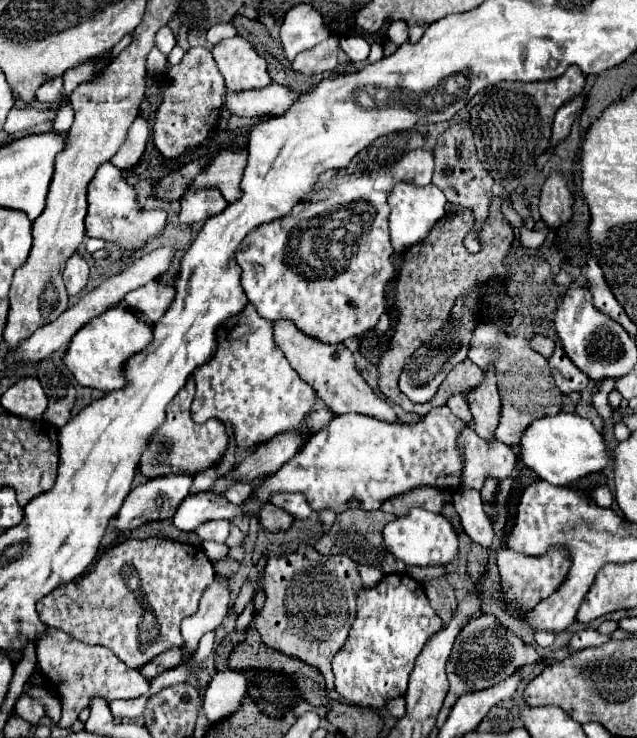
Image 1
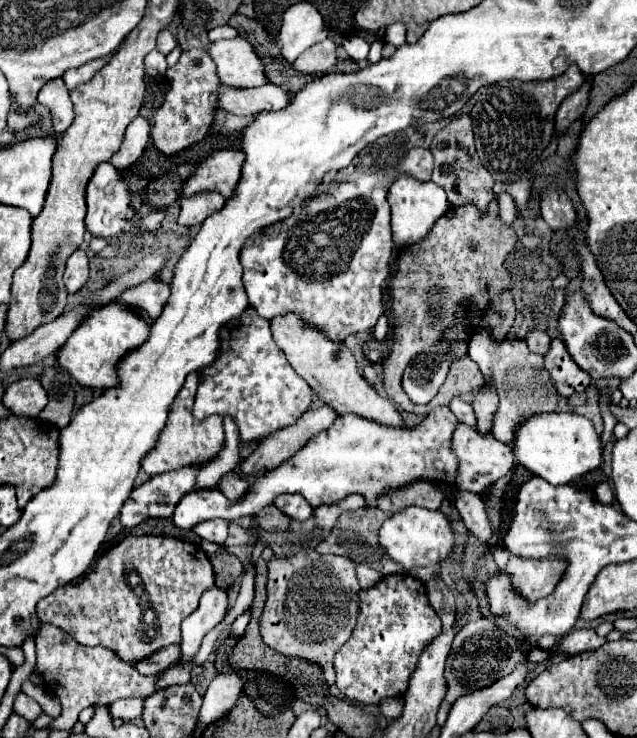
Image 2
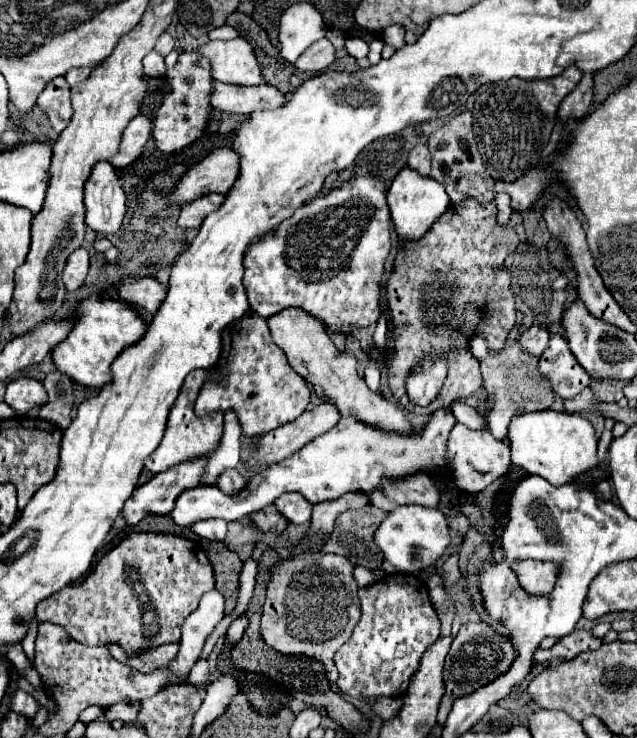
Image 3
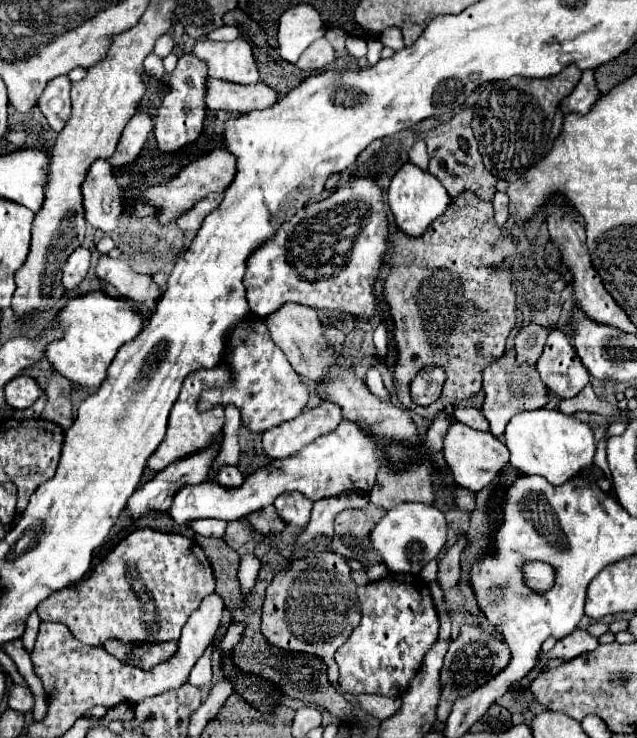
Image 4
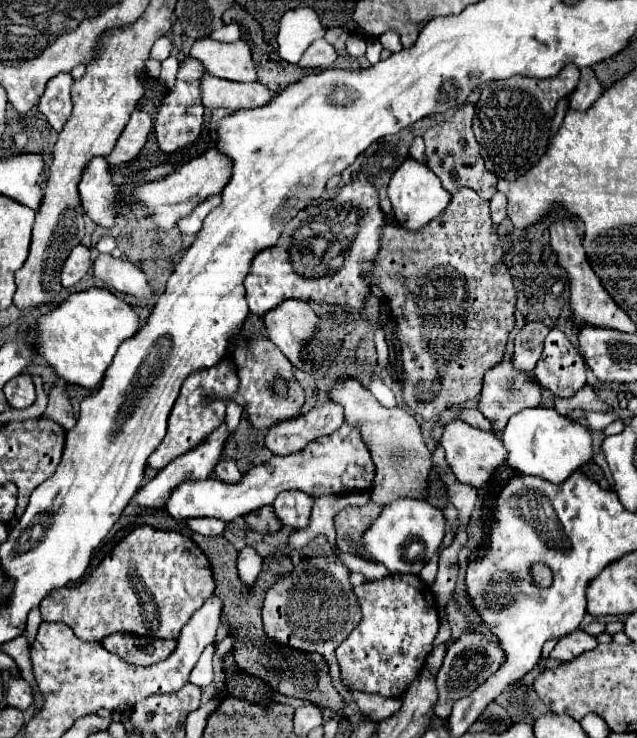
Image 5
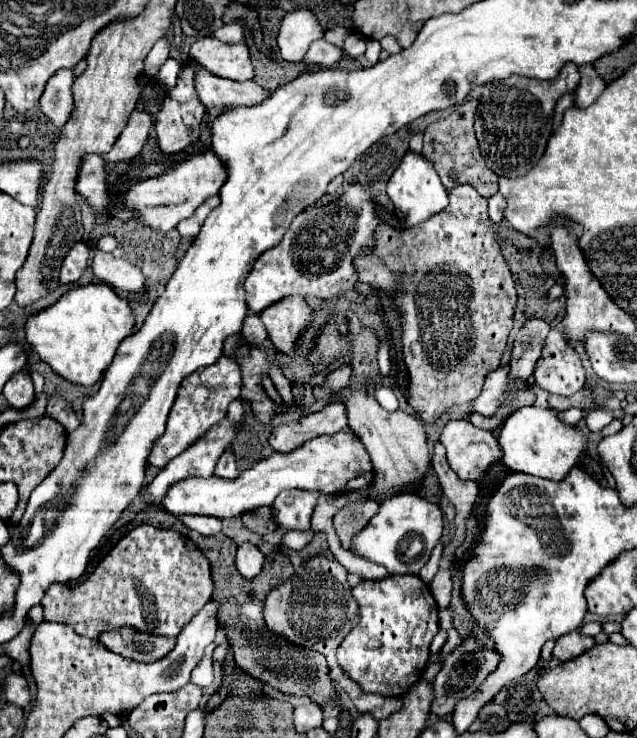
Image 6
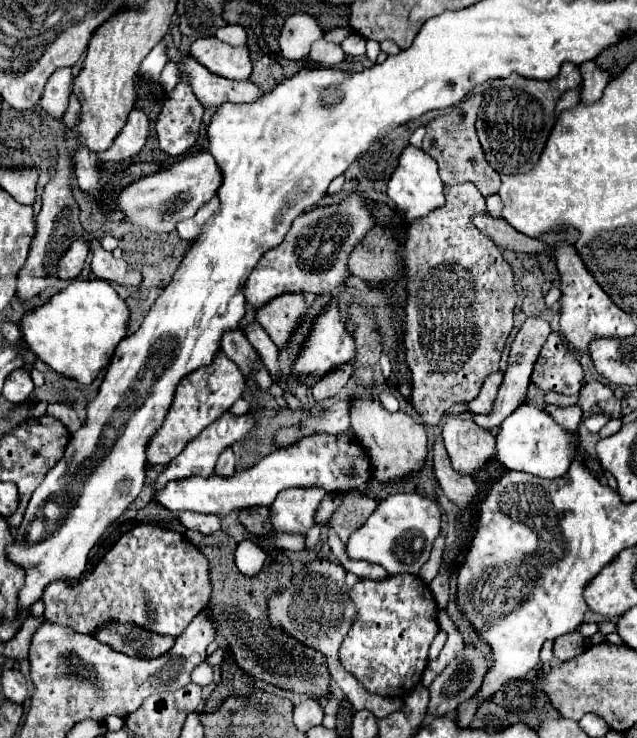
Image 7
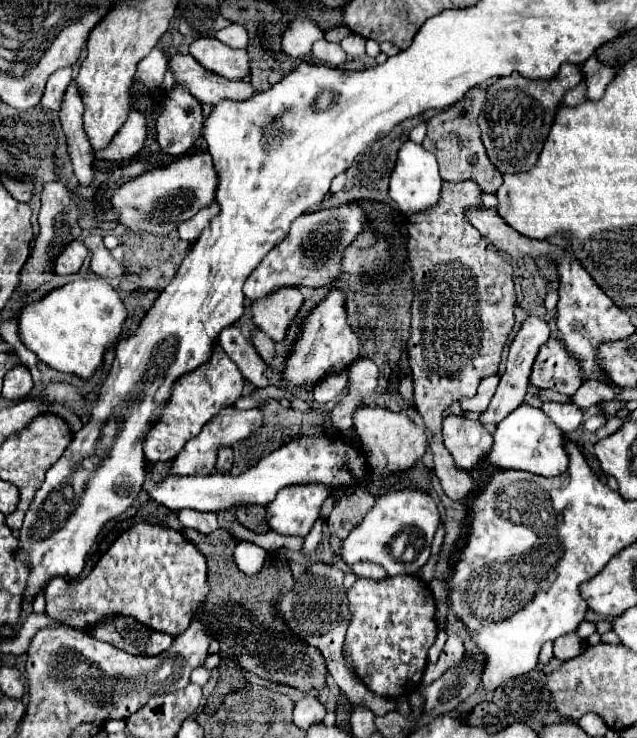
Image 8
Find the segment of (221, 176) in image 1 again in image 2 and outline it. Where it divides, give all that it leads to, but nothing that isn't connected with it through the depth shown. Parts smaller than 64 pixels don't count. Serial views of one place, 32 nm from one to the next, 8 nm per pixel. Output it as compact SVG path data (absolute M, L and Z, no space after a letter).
M220 150L206 158L196 174L186 180L182 196L192 196L196 192L218 190L226 200L236 194L236 184L242 174L244 152Z

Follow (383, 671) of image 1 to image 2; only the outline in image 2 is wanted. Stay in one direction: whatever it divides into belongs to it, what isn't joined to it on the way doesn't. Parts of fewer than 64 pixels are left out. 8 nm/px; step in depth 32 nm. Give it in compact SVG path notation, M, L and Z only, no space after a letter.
M392 574L384 576L376 586L358 592L358 620L352 630L348 642L336 652L334 656L334 670L336 670L336 688L344 698L362 702L362 704L380 704L384 698L402 696L408 686L408 678L416 668L416 660L422 650L434 640L436 634L442 632L442 622L438 614L432 610L426 588L420 580L408 574Z

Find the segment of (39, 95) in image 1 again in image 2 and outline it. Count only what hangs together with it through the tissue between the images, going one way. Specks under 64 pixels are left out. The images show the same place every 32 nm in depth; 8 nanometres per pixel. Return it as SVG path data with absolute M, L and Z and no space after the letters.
M54 78L46 82L38 92L38 102L46 106L48 112L52 114L52 126L56 134L62 134L70 128L74 120L74 110L62 78Z

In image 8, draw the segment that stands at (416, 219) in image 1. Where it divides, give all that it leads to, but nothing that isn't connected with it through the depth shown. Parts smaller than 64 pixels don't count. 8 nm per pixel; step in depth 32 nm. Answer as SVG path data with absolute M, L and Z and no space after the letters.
M410 140L404 142L404 146L398 152L398 160L396 160L396 168L390 176L390 198L398 204L400 212L404 216L414 216L420 212L426 212L428 208L436 206L440 202L440 190L442 190L442 180L438 174L438 164L436 158L426 152L422 146L412 144Z

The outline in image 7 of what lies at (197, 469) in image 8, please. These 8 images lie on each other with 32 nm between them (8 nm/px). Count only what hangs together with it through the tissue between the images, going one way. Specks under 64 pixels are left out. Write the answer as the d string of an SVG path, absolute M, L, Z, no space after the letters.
M226 412L220 420L216 420L216 424L210 424L196 440L192 440L192 444L188 444L188 448L184 448L184 452L180 456L176 456L166 468L164 472L156 478L156 482L152 484L152 492L158 494L168 482L178 480L178 478L188 478L188 476L212 476L214 474L214 466L216 460L220 456L220 452L224 452L228 446L232 446L236 440L240 440L242 436L248 434L248 430L254 426L252 416L244 414L244 416L232 416L230 412Z

